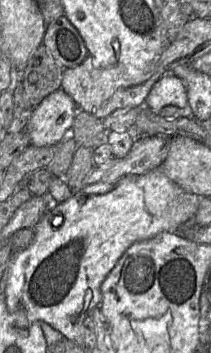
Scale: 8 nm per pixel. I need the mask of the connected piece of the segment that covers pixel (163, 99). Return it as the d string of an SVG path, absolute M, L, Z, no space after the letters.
M170 73L153 85L144 105L156 114L165 106L176 106L184 110L184 117L191 117L186 86L180 78Z

